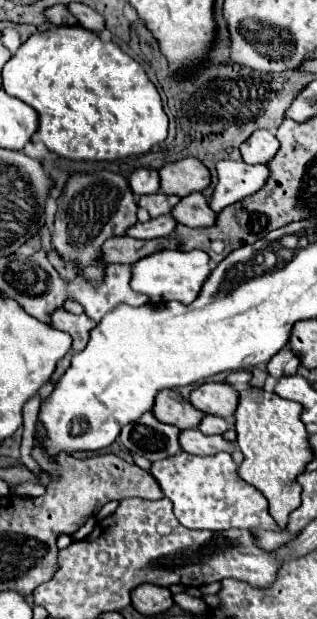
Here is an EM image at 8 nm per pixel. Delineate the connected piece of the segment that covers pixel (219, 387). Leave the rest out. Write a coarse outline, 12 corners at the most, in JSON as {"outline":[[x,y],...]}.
{"outline":[[206,382],[190,402],[204,414],[230,418],[238,390],[228,382]]}

